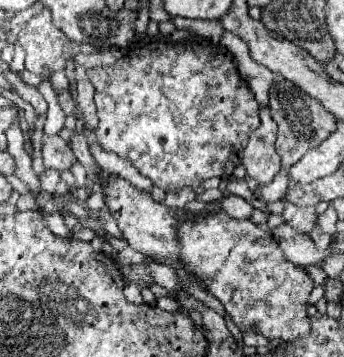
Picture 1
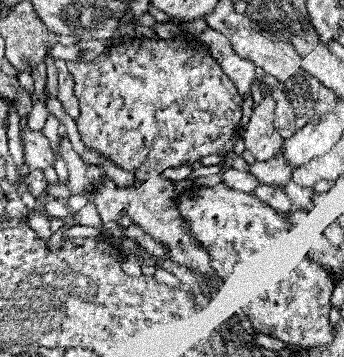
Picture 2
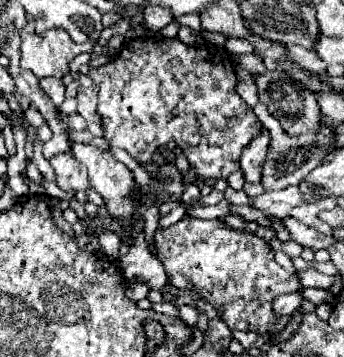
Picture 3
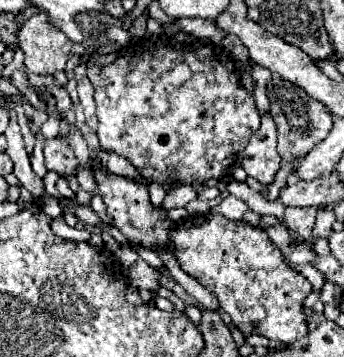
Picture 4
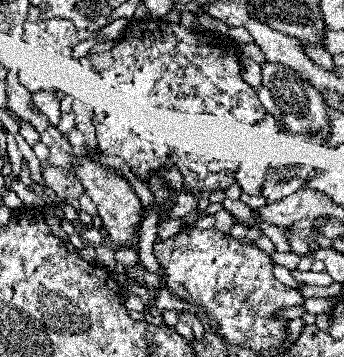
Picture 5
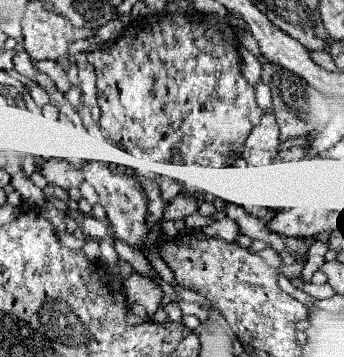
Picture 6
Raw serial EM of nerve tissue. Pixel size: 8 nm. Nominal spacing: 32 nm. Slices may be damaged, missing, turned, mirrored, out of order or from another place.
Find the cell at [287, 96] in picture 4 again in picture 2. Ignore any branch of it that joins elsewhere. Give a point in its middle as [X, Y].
[300, 99]

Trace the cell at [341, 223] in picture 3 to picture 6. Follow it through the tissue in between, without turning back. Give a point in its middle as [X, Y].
[337, 240]

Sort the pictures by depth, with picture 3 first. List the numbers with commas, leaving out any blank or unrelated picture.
3, 5, 6, 4, 1, 2

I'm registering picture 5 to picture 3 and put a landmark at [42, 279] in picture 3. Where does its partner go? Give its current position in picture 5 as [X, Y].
[39, 289]

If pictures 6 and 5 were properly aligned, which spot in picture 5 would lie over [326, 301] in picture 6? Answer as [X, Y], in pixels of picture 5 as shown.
[326, 286]

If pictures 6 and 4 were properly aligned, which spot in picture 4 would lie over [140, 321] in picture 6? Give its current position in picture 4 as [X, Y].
[142, 302]

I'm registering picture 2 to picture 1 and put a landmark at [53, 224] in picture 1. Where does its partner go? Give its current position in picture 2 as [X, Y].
[40, 227]

